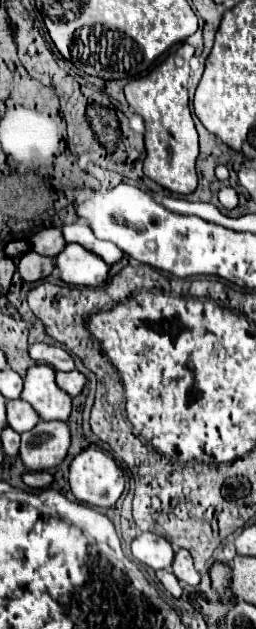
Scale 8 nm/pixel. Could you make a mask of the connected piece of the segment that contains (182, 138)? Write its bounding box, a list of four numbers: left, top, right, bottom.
[124,44,198,194]

